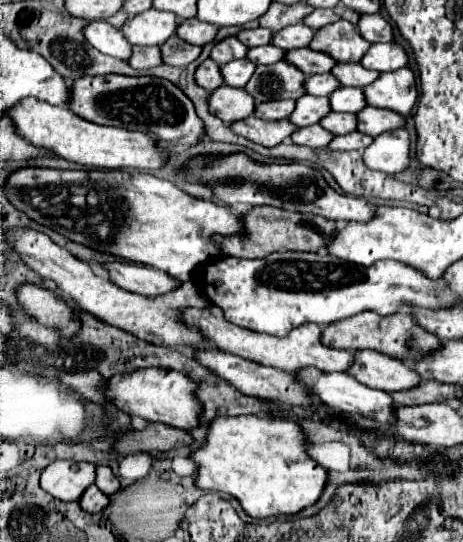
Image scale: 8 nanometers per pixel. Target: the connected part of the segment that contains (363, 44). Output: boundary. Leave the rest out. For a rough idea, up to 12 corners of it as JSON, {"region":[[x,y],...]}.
{"region":[[348,21],[316,31],[310,47],[360,63],[370,43]]}

